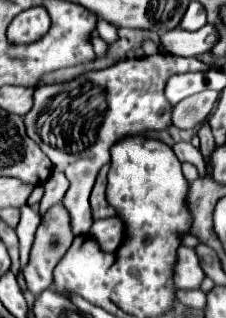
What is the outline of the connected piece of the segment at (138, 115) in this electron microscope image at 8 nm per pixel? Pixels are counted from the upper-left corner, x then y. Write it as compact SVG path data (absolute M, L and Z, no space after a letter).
M152 54L122 60L112 68L90 72L66 84L38 86L34 90L34 106L24 116L26 130L50 158L54 168L62 170L70 180L70 188L62 202L70 212L74 234L88 234L94 222L88 196L100 168L110 162L110 148L126 136L166 130L172 126L172 104L164 96L164 86L170 76L192 70L206 72L210 66L198 58Z

